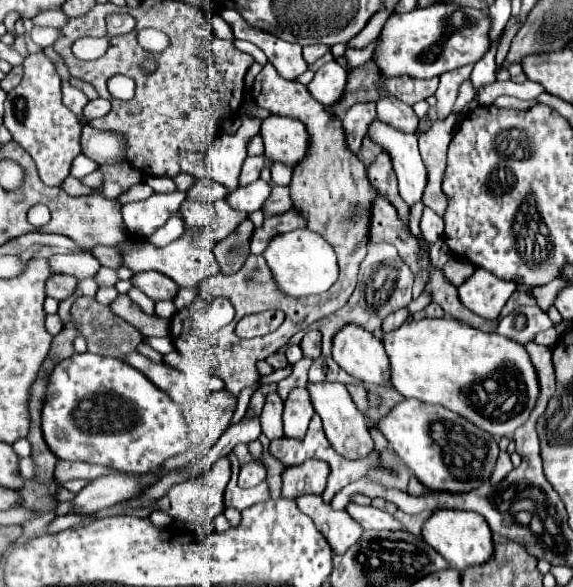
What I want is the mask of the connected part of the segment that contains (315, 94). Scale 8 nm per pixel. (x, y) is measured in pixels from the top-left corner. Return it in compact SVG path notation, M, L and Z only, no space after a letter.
M329 61L315 71L315 77L307 85L307 91L315 101L323 105L333 105L341 99L345 83L347 83L347 71L337 61Z

